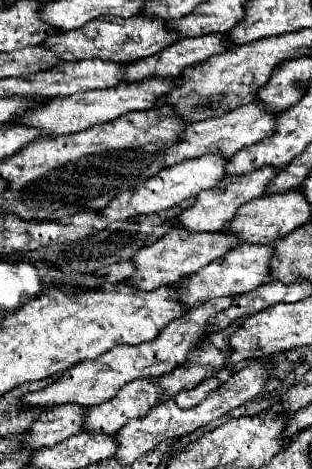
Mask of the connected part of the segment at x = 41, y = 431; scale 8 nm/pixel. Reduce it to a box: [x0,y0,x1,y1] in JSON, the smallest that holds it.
[25,405,87,449]

